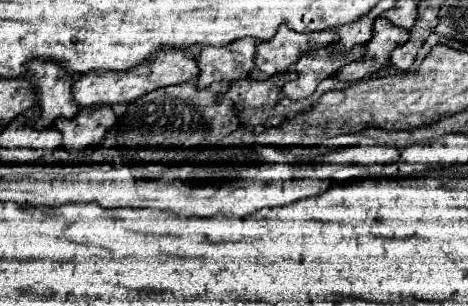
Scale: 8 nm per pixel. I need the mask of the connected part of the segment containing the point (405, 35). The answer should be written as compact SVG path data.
M379 17L373 25L373 36L365 45L365 55L351 63L345 65L337 71L337 79L343 83L351 83L351 81L359 81L369 77L371 73L383 69L389 61L389 53L397 47L403 45L409 39L409 31L407 29L393 29L393 23L387 21L385 17Z

